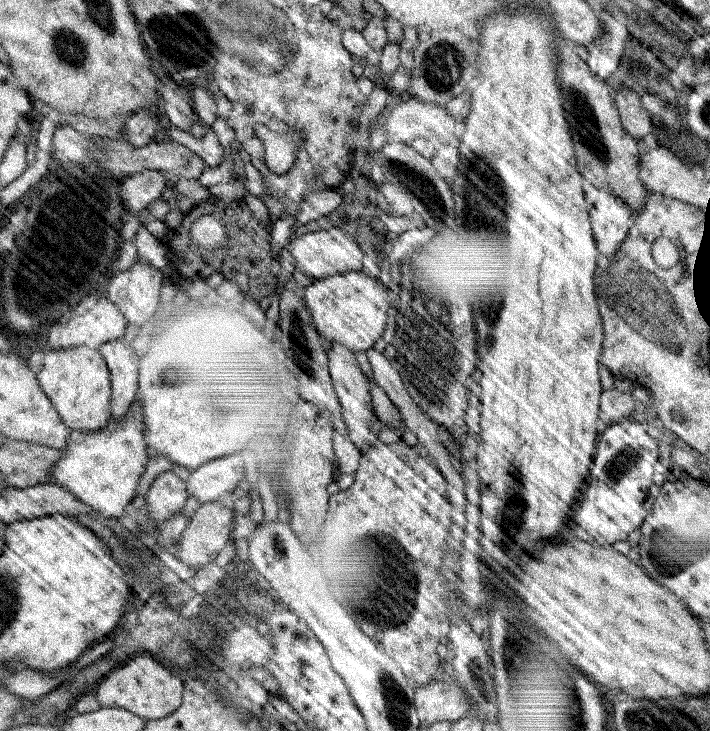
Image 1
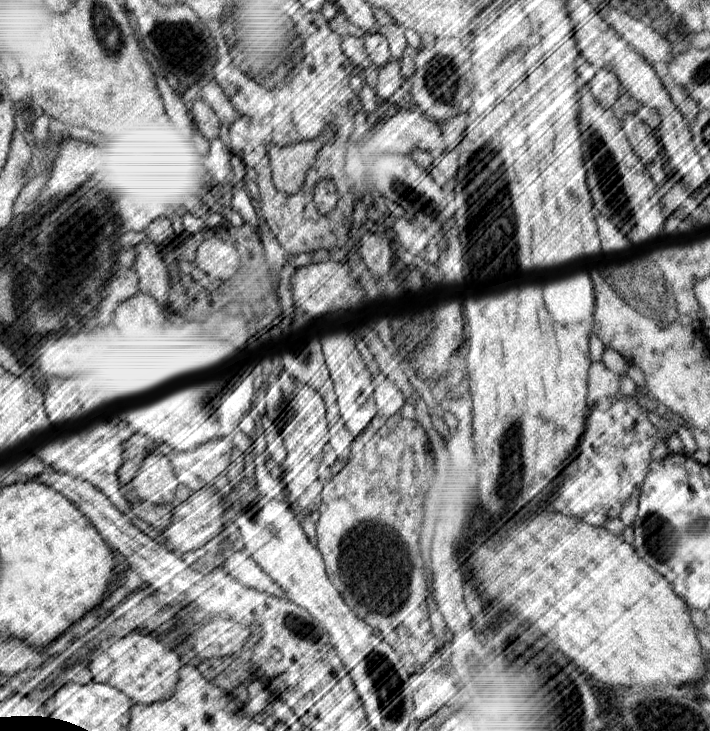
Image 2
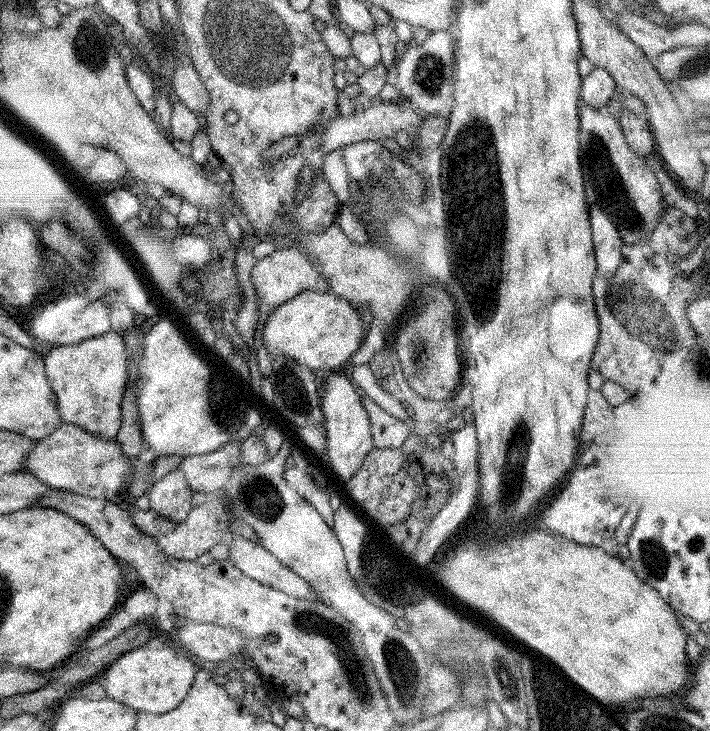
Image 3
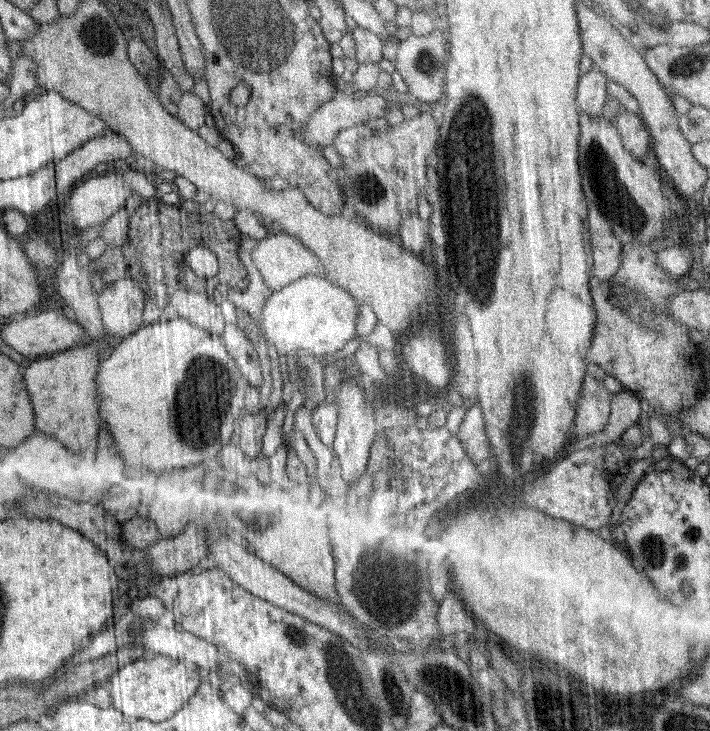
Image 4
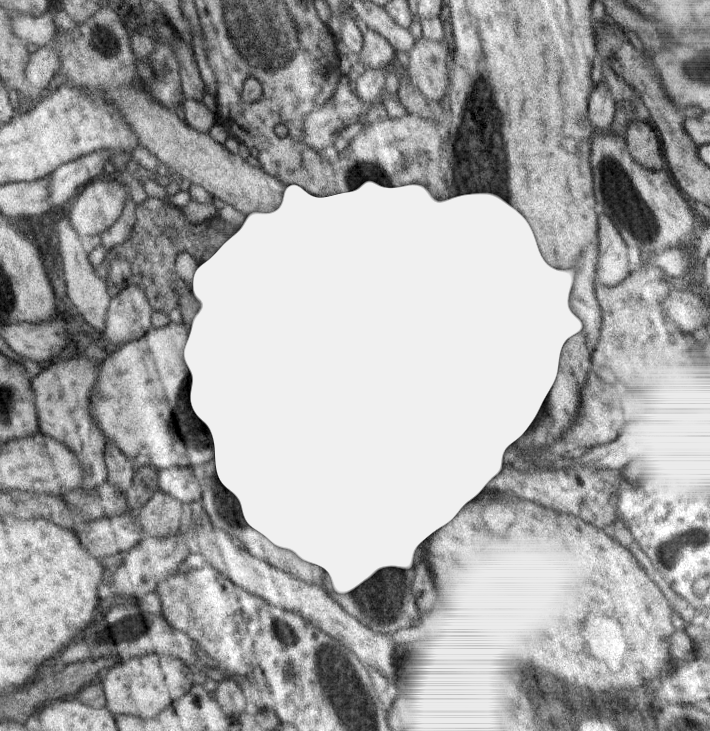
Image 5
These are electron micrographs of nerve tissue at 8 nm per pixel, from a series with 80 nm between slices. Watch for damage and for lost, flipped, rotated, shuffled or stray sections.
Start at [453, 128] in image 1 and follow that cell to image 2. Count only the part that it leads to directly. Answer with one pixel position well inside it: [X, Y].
[399, 135]

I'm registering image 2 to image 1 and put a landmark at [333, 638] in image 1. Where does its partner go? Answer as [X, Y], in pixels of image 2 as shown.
[330, 628]

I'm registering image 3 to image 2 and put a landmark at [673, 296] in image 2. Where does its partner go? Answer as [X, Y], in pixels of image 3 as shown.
[676, 326]

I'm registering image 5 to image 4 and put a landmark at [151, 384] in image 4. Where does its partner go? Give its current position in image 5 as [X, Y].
[159, 386]

